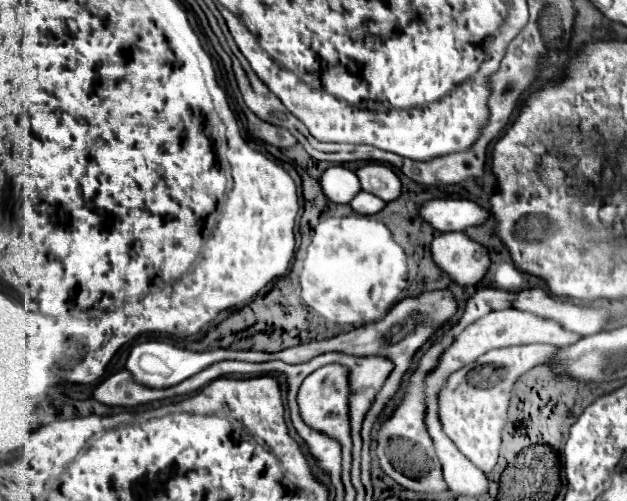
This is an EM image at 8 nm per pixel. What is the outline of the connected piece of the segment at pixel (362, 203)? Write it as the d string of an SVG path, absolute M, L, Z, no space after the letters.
M360 190L348 204L358 214L376 214L376 212L380 212L380 208L386 206L384 200L380 200L378 196L372 196L370 192L364 192L364 190Z

